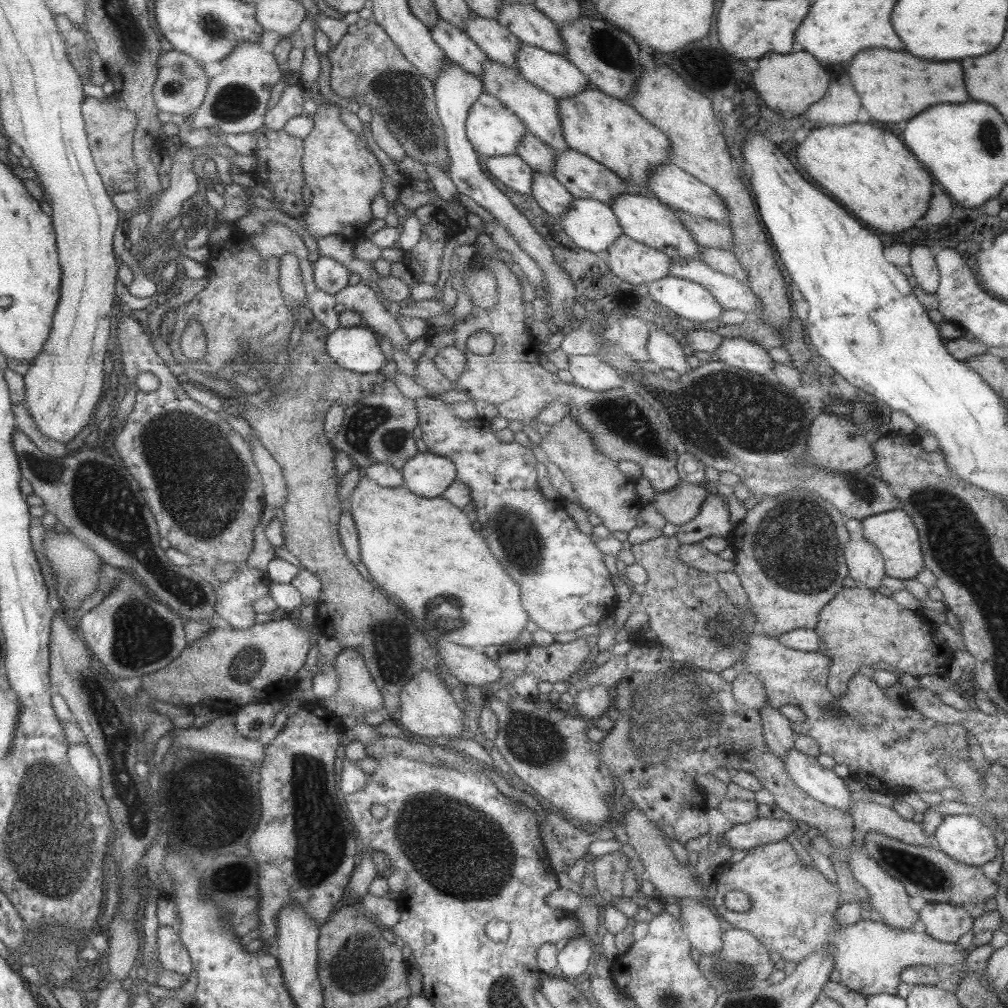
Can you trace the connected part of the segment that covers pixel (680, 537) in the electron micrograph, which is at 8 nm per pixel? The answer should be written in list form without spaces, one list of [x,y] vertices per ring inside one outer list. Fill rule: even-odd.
[[[707,493],[700,504],[699,513],[689,523],[679,525],[674,536],[679,543],[692,544],[713,536],[728,537],[731,530],[728,507],[720,496]]]

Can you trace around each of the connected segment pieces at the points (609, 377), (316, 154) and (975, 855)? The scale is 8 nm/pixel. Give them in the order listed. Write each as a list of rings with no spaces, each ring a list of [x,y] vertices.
[[[571,355],[568,357],[568,369],[573,384],[594,391],[621,387],[624,383],[613,368],[599,356]]]
[[[307,94],[313,99],[316,110],[311,116],[313,128],[302,138],[303,154],[300,160],[304,184],[309,189],[311,202],[300,216],[303,228],[313,237],[349,234],[363,230],[372,219],[369,205],[374,196],[381,192],[382,179],[391,182],[384,174],[373,153],[365,147],[357,135],[349,131],[338,116],[338,107],[331,106],[321,94]]]
[[[943,815],[932,837],[937,849],[966,865],[979,867],[997,852],[992,830],[974,815]]]

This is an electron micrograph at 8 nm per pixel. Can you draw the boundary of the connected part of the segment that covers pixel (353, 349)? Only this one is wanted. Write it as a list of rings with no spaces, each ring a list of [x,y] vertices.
[[[339,326],[327,335],[325,351],[345,370],[374,373],[387,362],[377,339],[378,336],[369,328]]]

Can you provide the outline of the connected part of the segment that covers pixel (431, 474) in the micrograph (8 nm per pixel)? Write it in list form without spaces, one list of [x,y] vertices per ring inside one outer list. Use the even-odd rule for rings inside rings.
[[[426,452],[414,454],[400,468],[404,486],[423,498],[441,497],[456,478],[456,470],[448,458]]]

